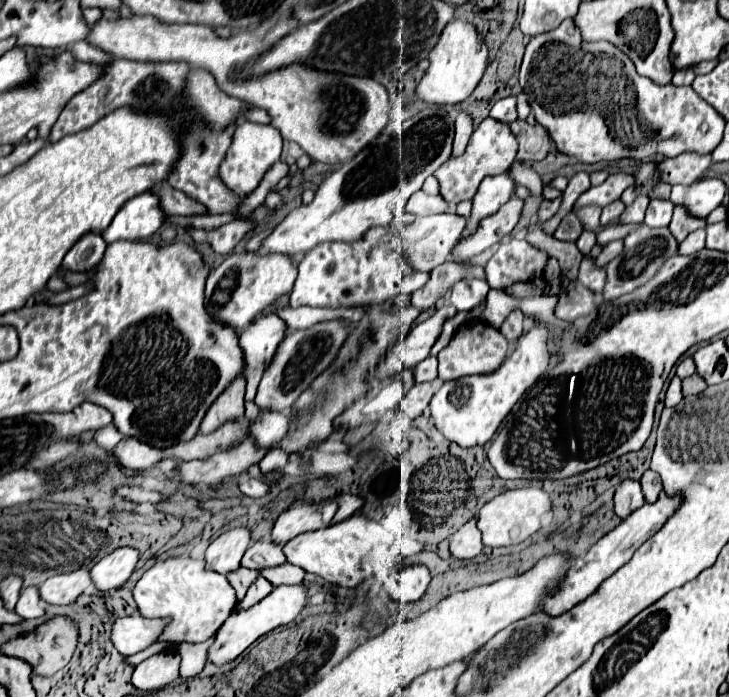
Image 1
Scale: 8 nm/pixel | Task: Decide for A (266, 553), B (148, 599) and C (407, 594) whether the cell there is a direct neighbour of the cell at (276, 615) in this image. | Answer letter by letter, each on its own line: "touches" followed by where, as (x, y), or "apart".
A: apart
B: touches (223, 623)
C: apart

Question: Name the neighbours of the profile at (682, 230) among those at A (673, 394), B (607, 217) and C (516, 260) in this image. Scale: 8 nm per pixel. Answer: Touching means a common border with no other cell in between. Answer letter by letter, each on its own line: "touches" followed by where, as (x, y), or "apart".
A: apart
B: apart
C: apart

